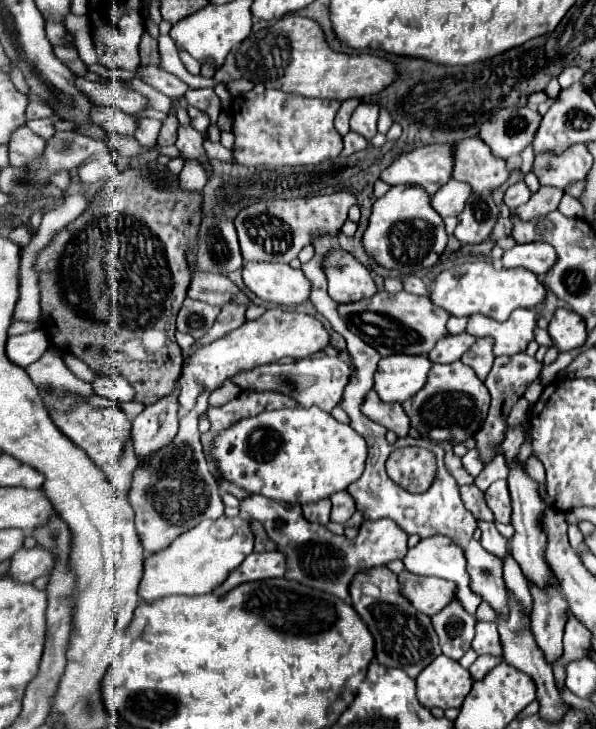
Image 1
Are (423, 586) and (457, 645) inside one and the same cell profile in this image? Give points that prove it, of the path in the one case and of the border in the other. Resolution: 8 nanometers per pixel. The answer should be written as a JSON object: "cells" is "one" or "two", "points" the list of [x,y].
{"cells":"two","points":[[431,617],[435,614],[438,614],[441,610],[443,610],[443,608],[447,606],[448,603],[452,602],[452,599],[456,599]]}

